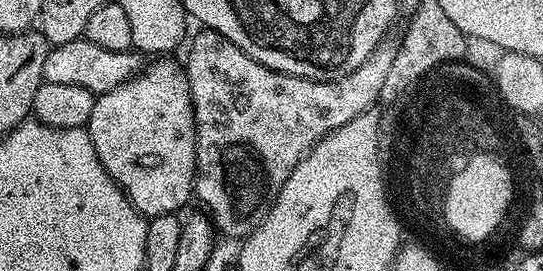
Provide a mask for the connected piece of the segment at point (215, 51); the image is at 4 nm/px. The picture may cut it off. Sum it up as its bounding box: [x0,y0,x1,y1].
[186,29,396,241]

